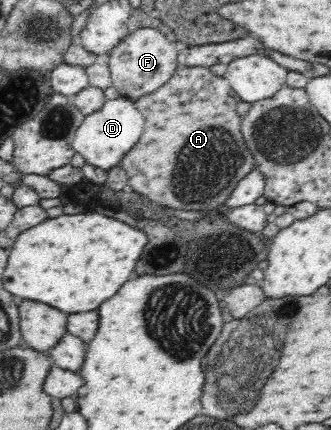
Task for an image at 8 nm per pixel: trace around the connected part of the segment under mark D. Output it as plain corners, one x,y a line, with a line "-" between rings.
123,97
105,100
101,109
85,116
74,135
72,147
85,158
87,164
108,172
111,168
119,166
125,154
140,140
145,120
133,100

